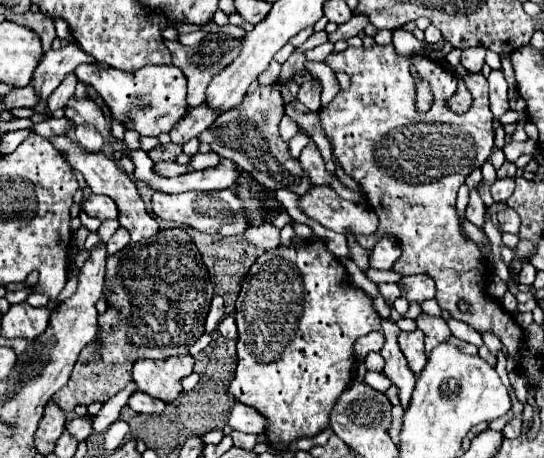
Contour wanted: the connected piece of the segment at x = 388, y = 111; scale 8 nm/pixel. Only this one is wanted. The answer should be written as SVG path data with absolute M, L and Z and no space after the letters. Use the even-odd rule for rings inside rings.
M371 46L371 48L347 48L343 52L331 52L327 56L327 66L331 70L341 70L349 76L349 88L339 90L339 94L327 104L321 106L317 112L323 132L331 142L331 152L345 170L357 184L359 192L367 200L367 204L375 210L379 216L379 226L373 234L357 234L357 242L363 250L369 254L373 248L379 244L381 238L393 238L399 242L401 256L393 264L393 272L399 272L403 276L407 274L431 274L437 284L437 302L443 310L451 314L455 320L463 320L469 326L473 326L479 334L483 332L493 332L501 344L507 348L507 354L515 360L515 370L525 378L523 364L521 364L521 346L523 346L523 328L515 324L511 314L501 306L499 300L493 300L487 296L487 278L489 278L489 268L479 252L479 244L471 238L467 238L461 228L459 228L459 216L455 210L455 198L459 186L465 182L465 178L475 170L481 168L483 162L489 158L493 150L493 116L489 108L489 92L487 92L487 80L483 74L469 74L467 76L467 90L473 94L473 104L467 112L455 114L449 106L447 100L457 92L457 80L451 78L451 74L435 64L429 58L413 56L413 58L401 58L395 56L393 46ZM411 66L415 66L417 74L429 82L431 94L433 94L433 104L431 108L423 114L417 112L415 106L415 96L417 96L417 86L415 78L411 76ZM459 300L467 300L473 310L469 314L459 312L457 304Z

